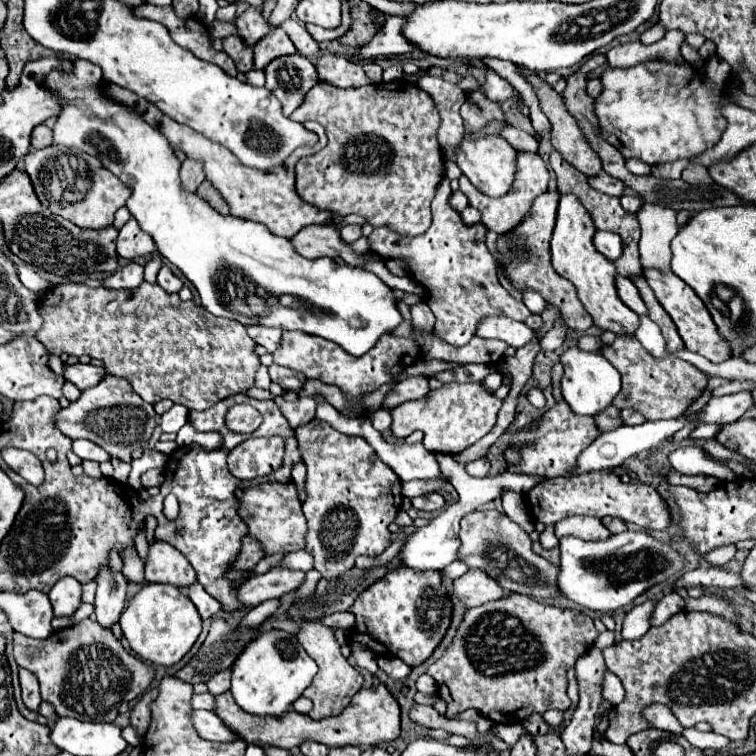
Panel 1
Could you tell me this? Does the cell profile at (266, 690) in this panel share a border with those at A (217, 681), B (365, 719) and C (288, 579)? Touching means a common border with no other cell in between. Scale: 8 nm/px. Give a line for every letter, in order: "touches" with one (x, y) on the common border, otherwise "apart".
A: touches (231, 679)
B: touches (253, 713)
C: apart

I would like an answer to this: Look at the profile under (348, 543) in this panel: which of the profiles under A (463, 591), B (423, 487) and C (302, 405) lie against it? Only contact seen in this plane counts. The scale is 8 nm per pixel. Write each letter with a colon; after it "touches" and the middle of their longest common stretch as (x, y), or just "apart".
A: apart
B: touches (401, 490)
C: touches (303, 423)

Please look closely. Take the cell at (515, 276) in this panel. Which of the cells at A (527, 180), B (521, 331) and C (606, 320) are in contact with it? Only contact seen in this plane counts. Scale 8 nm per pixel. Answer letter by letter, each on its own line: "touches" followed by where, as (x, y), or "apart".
A: touches (525, 217)
B: apart
C: touches (561, 275)

